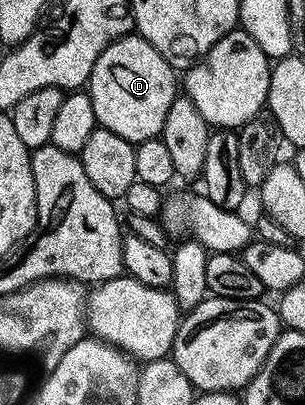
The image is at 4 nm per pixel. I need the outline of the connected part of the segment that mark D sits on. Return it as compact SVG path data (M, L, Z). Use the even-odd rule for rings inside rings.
M130 35L115 39L115 43L95 59L87 86L98 126L115 131L115 135L127 139L134 147L142 141L160 138L167 110L179 95L179 77L173 74L173 69L171 62L144 37Z

